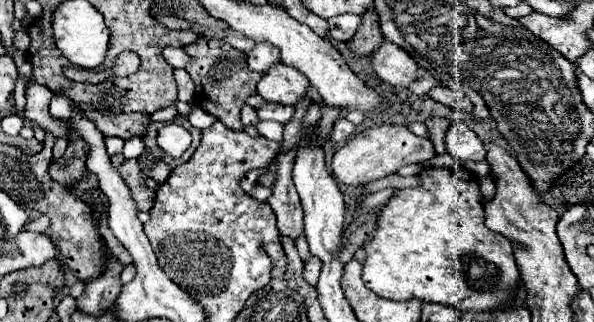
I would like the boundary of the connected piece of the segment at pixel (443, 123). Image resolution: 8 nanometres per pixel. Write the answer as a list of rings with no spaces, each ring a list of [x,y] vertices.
[[[430,117],[430,119],[426,119],[426,121],[424,121],[428,134],[430,135],[430,139],[434,139],[436,153],[444,153],[444,151],[446,151],[444,137],[446,137],[446,131],[448,131],[450,123],[452,123],[452,121],[442,119],[442,117]]]

